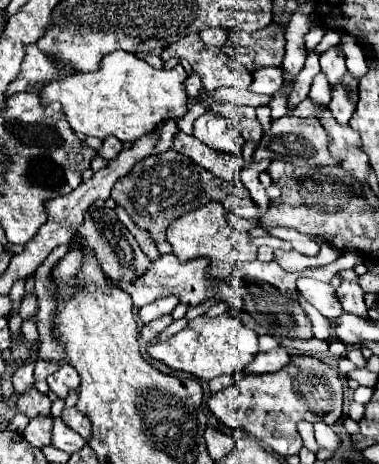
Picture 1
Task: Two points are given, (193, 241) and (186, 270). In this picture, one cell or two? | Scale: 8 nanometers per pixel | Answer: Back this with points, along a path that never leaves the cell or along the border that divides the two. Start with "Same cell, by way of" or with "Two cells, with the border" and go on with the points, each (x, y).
Two cells, with the border (172, 252), (180, 261), (193, 261), (199, 258), (207, 259), (209, 261), (207, 276), (211, 280), (230, 281)

